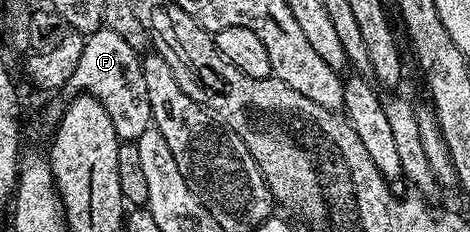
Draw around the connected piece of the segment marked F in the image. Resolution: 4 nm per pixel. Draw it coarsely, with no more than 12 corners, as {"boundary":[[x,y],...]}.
{"boundary":[[102,26],[67,85],[121,142],[153,122],[139,53]]}

